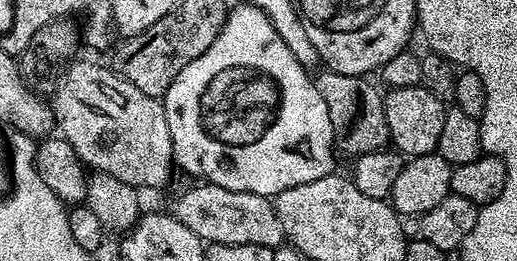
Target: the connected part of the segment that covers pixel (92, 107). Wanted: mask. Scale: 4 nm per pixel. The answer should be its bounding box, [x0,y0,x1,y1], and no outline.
[52,62,172,189]

